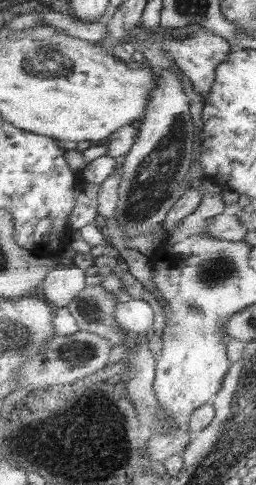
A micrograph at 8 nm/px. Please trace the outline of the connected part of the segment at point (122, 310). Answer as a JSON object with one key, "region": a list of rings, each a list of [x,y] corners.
{"region":[[[131,299],[130,301],[119,302],[116,309],[115,318],[121,323],[121,327],[129,333],[136,335],[138,332],[146,333],[154,323],[153,308],[145,300]]]}

